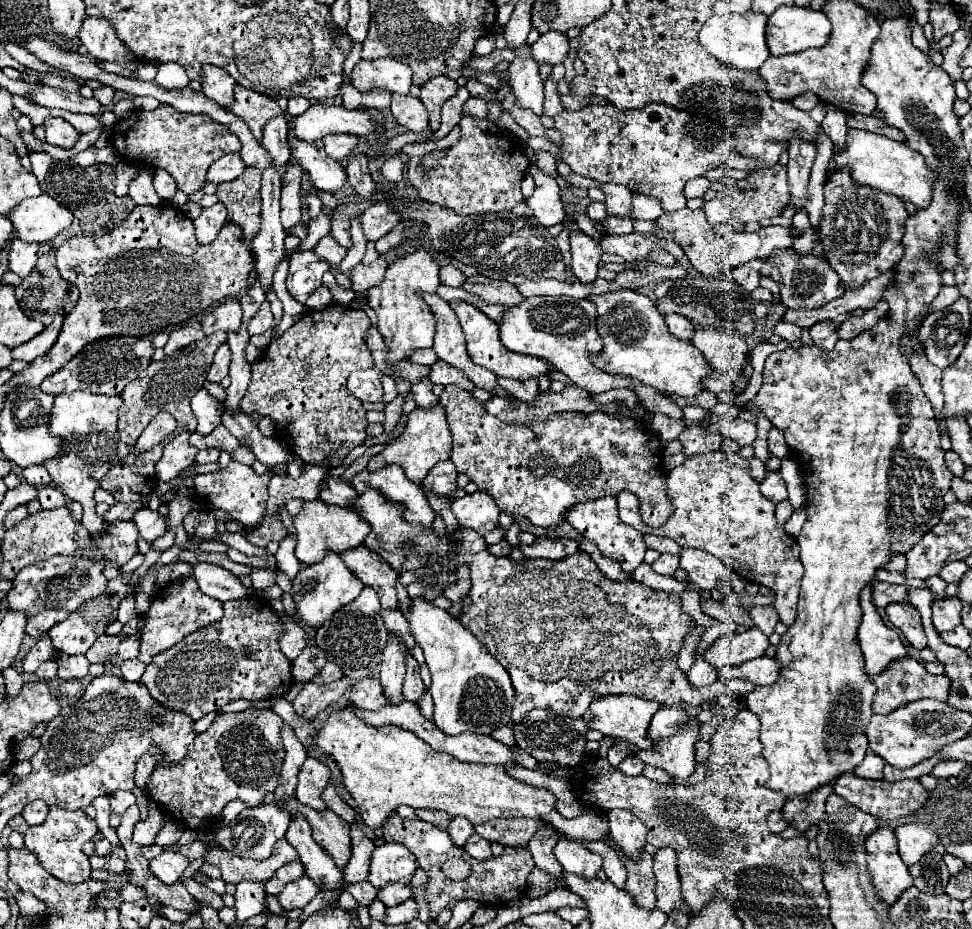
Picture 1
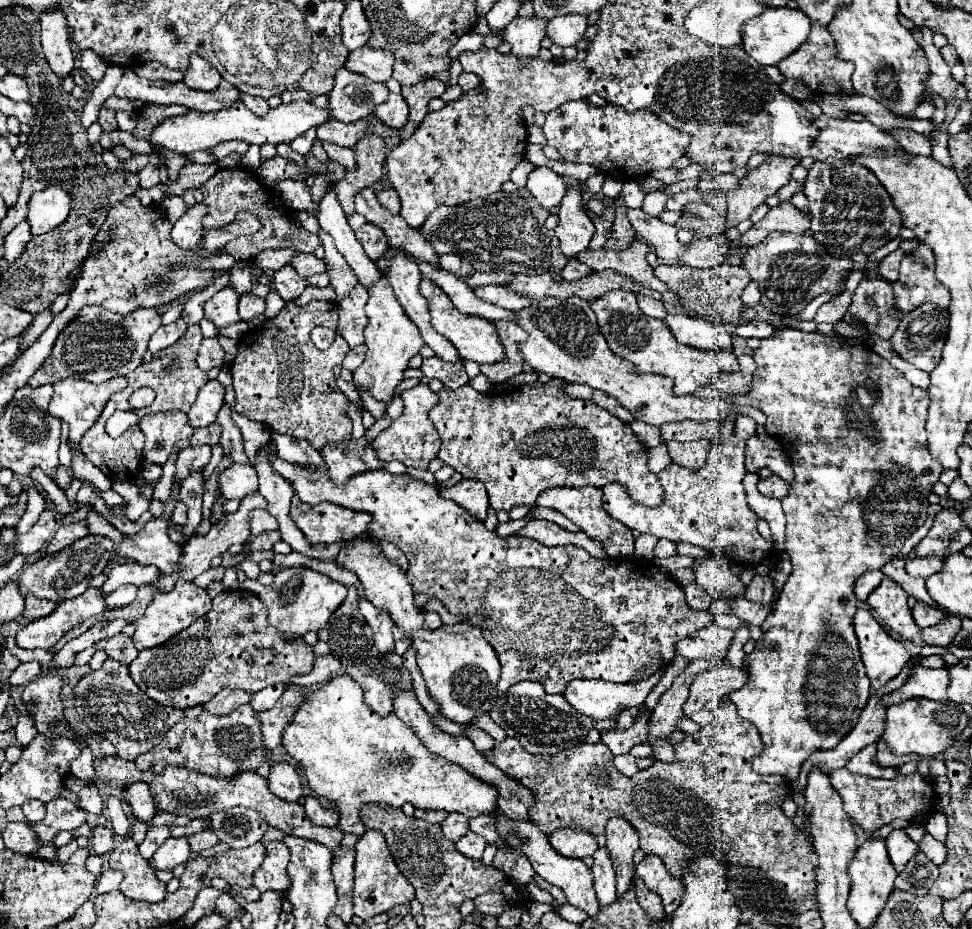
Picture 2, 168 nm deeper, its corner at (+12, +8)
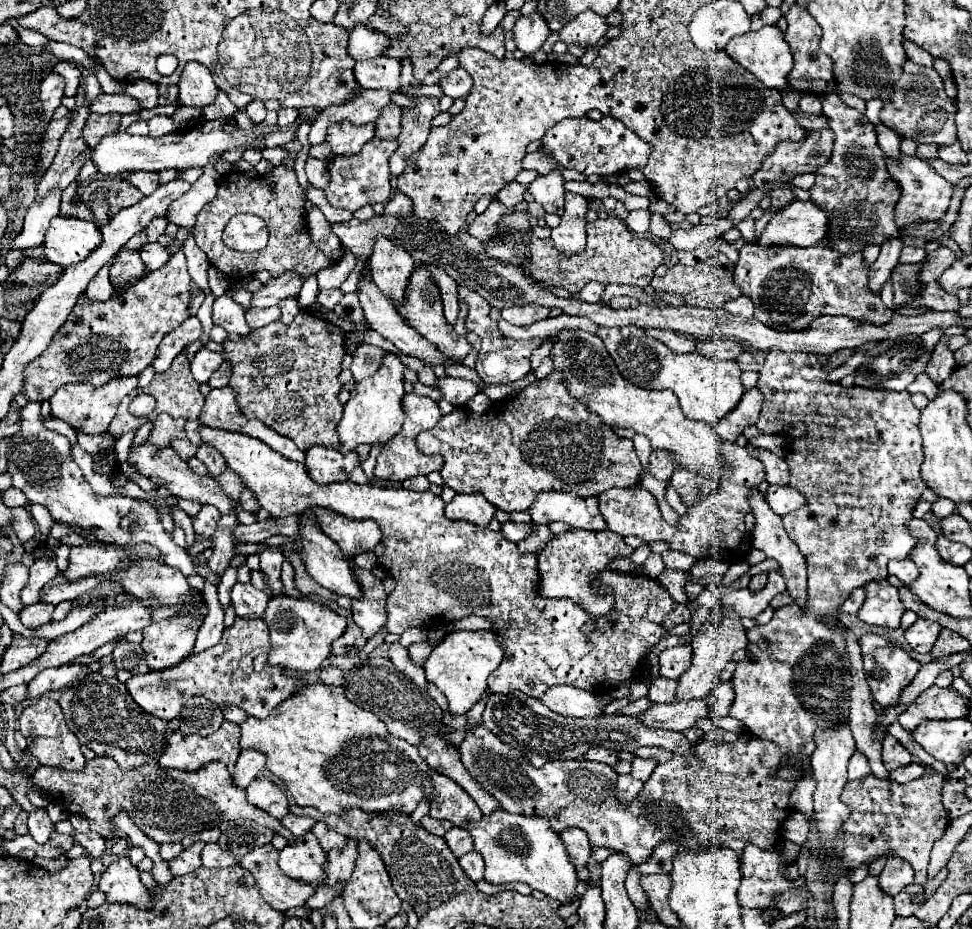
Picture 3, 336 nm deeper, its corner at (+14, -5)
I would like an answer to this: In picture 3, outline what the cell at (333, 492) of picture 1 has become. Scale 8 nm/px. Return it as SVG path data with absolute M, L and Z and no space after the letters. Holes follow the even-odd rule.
M228 386L226 388L210 390L198 420L200 420L202 426L210 426L210 428L220 428L220 430L228 430L228 432L240 432L240 434L254 436L254 438L258 438L260 442L268 444L272 450L276 450L280 456L284 456L288 460L306 462L306 454L302 450L298 450L296 444L290 438L280 436L278 432L270 430L262 422L246 420L238 412L234 392Z

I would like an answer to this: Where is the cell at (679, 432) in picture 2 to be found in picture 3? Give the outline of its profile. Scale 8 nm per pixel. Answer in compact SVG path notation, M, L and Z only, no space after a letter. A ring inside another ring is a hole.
M652 450L650 454L650 466L648 466L648 472L652 476L656 476L658 480L670 480L672 472L678 470L680 466L676 462L672 462L670 458L670 452L668 450Z

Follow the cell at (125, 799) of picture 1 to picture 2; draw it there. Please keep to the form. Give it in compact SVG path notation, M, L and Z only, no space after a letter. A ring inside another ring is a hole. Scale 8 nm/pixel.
M90 783L90 785L84 785L82 791L78 793L80 797L80 807L90 813L90 815L100 815L102 809L104 809L104 801L102 801L102 795L100 795L100 789Z

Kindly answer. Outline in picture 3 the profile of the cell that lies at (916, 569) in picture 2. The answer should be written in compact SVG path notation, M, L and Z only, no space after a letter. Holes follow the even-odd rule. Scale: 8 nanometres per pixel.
M906 558L906 560L894 560L894 562L890 562L888 574L898 576L902 584L912 584L918 578L920 572L918 572L916 564L910 558Z

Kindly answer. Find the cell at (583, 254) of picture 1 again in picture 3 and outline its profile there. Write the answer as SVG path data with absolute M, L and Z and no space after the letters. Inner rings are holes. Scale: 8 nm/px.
M566 192L564 196L564 212L562 222L552 228L552 242L554 248L560 250L564 256L574 256L586 250L586 212L588 200L580 194Z

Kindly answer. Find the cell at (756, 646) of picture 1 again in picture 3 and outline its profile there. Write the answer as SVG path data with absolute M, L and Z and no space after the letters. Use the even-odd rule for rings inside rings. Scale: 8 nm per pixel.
M680 644L674 648L666 648L658 658L660 658L660 676L676 680L690 668L692 646Z

